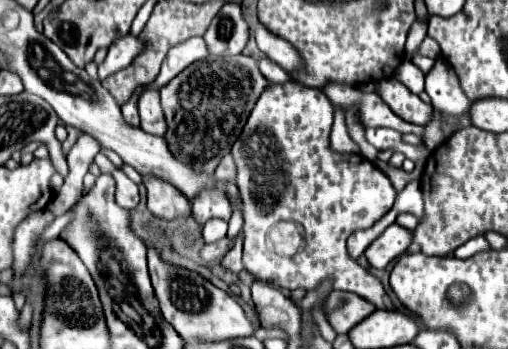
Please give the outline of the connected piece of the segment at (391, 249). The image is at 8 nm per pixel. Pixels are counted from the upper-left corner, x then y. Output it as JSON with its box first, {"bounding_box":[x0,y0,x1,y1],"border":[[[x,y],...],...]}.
{"bounding_box":[366,223,412,269],"border":[[[392,223],[366,251],[366,259],[374,269],[384,269],[392,259],[406,253],[408,245],[412,241],[412,231],[400,227],[398,223]]]}

